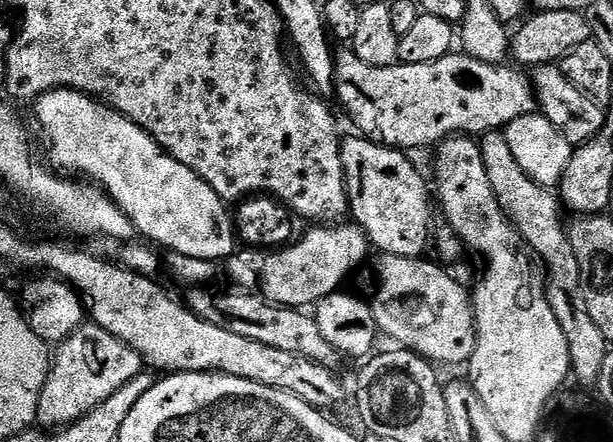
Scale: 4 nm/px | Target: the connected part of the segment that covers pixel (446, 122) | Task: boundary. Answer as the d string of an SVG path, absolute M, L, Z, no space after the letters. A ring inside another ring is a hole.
M343 47L335 53L334 96L339 96L345 112L351 116L358 132L378 145L390 145L392 149L412 151L426 145L438 146L440 141L456 135L482 135L492 131L503 131L513 119L536 112L535 91L528 74L507 63L490 65L452 51L437 63L393 64L378 69L369 63L361 63L350 48Z

